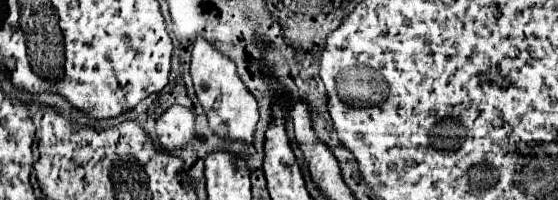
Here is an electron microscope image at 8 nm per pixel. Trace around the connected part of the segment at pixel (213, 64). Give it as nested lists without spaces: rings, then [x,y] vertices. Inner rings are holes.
[[[198,37],[192,49],[190,75],[194,81],[198,101],[204,107],[204,113],[208,115],[210,127],[222,137],[232,137],[232,139],[242,139],[244,143],[252,143],[254,127],[260,117],[258,103],[254,95],[248,91],[248,87],[242,83],[236,71],[236,63],[230,57],[222,55],[210,41]]]

